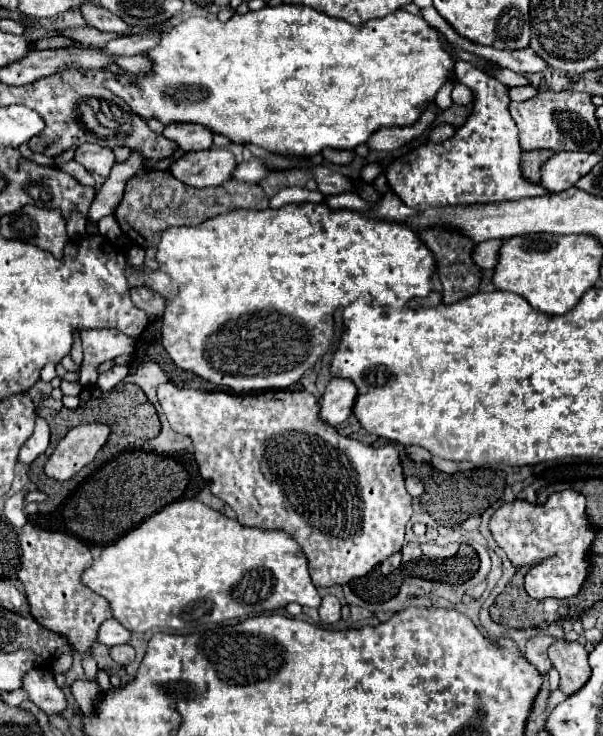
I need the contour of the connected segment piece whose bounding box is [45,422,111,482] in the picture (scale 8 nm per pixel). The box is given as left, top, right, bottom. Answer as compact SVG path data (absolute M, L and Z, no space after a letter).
M97 422L71 428L47 460L45 474L61 482L71 480L81 468L93 462L97 452L107 442L109 434L109 426Z

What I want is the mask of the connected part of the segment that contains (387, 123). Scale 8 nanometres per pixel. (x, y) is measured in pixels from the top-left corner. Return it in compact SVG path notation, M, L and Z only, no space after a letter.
M281 4L281 6L265 6L257 12L247 12L247 14L233 14L229 22L219 22L219 20L207 20L207 18L189 18L175 28L167 30L161 34L159 46L147 52L147 56L153 60L153 76L133 76L129 86L119 84L117 80L107 80L105 86L123 98L133 112L137 112L141 118L159 118L163 124L169 122L197 122L207 126L209 130L217 134L225 134L231 138L235 144L251 142L255 146L261 146L269 152L275 154L305 154L305 156L315 156L323 148L337 148L337 150L355 150L357 146L367 144L369 136L373 136L381 128L403 128L403 126L413 126L421 114L425 112L425 106L431 106L435 102L437 92L453 78L455 74L455 60L445 48L441 46L439 32L431 28L421 16L409 14L405 10L397 10L385 18L375 18L363 24L349 24L341 18L333 18L327 14L321 14L317 10L311 10L309 6L299 6L299 4Z

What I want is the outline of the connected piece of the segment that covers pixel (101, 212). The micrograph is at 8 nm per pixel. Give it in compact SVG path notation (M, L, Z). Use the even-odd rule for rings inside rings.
M131 152L129 160L125 164L115 164L109 178L105 180L105 184L101 186L101 190L97 192L89 216L97 222L103 216L111 216L115 212L115 208L119 206L121 198L123 198L123 188L125 188L125 180L135 176L137 170L141 168L139 156L135 152Z

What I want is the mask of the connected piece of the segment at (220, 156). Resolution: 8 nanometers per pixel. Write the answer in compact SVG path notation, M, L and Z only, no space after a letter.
M209 148L187 152L183 158L171 164L169 172L191 188L213 188L231 180L235 168L235 156L229 150Z

